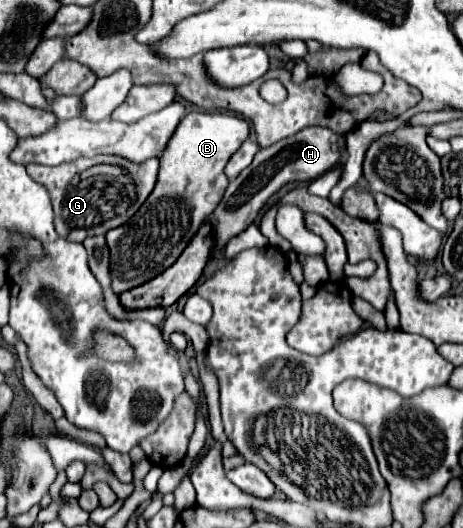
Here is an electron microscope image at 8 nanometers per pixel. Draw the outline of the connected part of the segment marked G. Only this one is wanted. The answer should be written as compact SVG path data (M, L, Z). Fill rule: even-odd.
M98 155L92 159L78 159L76 163L62 163L58 167L28 165L26 169L36 183L48 189L56 213L54 227L58 227L60 237L80 243L86 237L104 235L110 229L124 225L140 209L140 205L146 201L146 197L156 185L158 159L150 159L144 161L142 165L134 165L120 157ZM98 165L116 165L120 167L120 175L114 177L110 173L100 173L100 175L90 175L90 179L76 179L86 169L96 169Z

